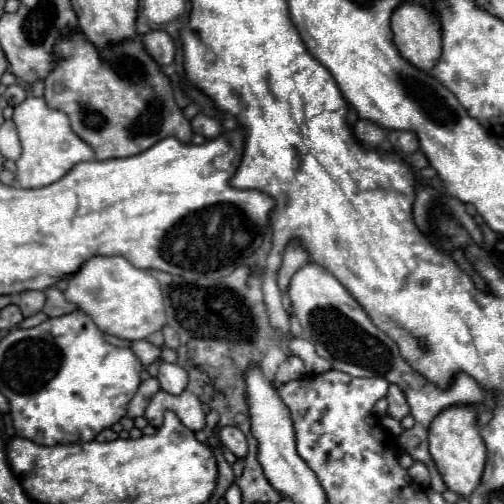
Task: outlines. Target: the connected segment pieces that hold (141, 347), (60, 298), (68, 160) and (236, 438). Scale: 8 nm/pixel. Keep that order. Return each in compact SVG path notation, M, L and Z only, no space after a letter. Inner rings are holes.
M137 340L137 342L133 342L131 348L133 348L133 352L141 358L143 366L149 366L149 364L161 360L161 348L159 348L159 346L153 346L153 344L147 342L147 340Z
M47 288L45 294L47 294L47 302L45 302L43 312L47 316L63 316L63 314L69 314L75 310L75 306L71 302L67 302L63 292L59 292L57 288Z
M27 96L25 102L15 106L13 122L19 132L19 140L23 144L23 154L15 162L17 170L17 184L21 188L43 188L59 178L63 178L77 162L93 160L95 152L85 144L71 128L69 128L69 118L63 112L51 110L43 98Z
M225 426L219 434L221 438L221 444L231 450L237 458L245 458L247 456L247 440L245 440L245 434L235 428L235 426Z

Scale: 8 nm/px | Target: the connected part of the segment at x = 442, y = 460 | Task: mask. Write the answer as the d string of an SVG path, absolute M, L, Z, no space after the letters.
M451 406L443 410L429 428L429 452L437 464L437 470L447 484L447 488L459 496L471 496L471 492L481 482L485 468L485 444L481 440L479 428L475 424L477 412L471 406Z

